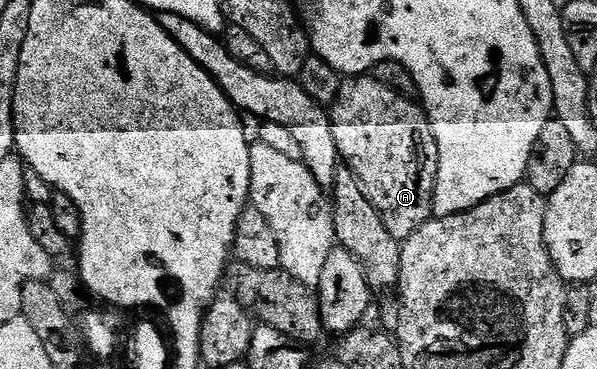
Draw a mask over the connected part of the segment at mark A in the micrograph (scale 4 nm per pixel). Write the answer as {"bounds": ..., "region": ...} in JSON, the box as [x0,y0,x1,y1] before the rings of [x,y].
{"bounds":[329,74,439,241],"region":[[[371,74],[344,79],[335,103],[330,105],[329,115],[333,126],[333,138],[337,142],[339,159],[351,169],[361,182],[363,193],[373,202],[385,230],[397,241],[405,241],[425,221],[432,219],[433,194],[439,165],[439,151],[427,114],[414,99],[408,98],[374,79]]]}

